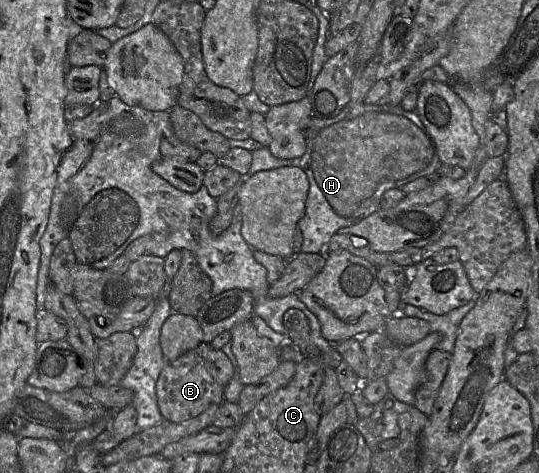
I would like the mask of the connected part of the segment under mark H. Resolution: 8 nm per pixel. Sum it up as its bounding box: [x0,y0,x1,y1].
[298,102,443,253]

